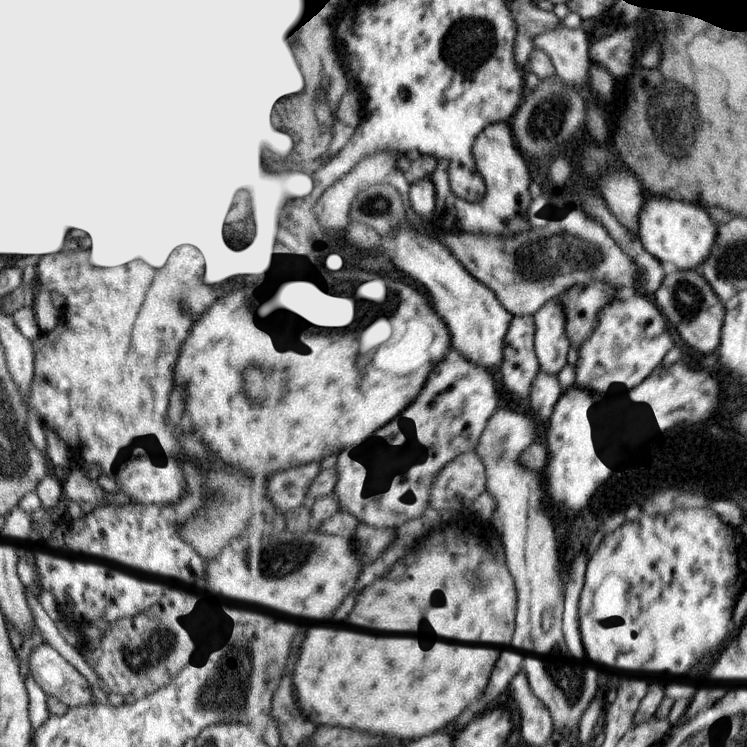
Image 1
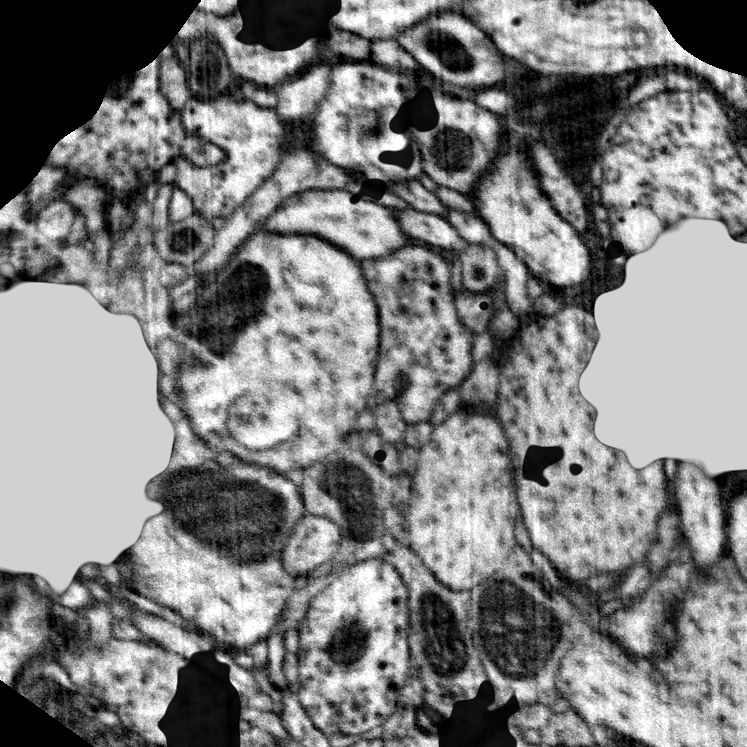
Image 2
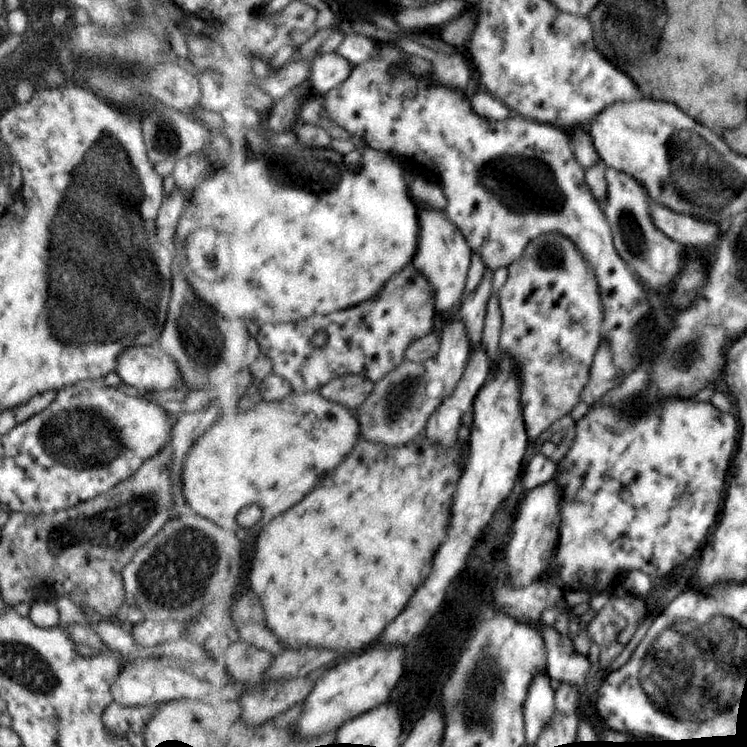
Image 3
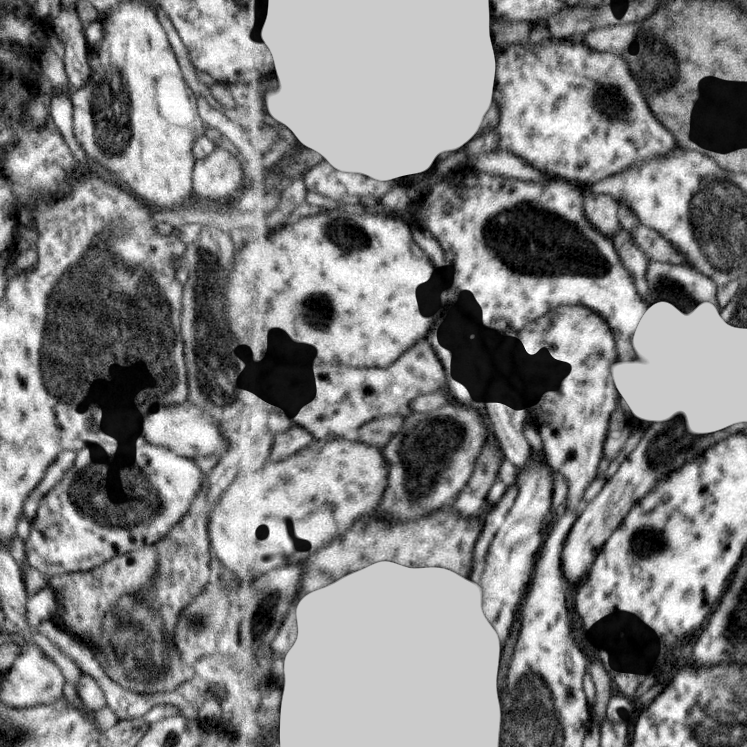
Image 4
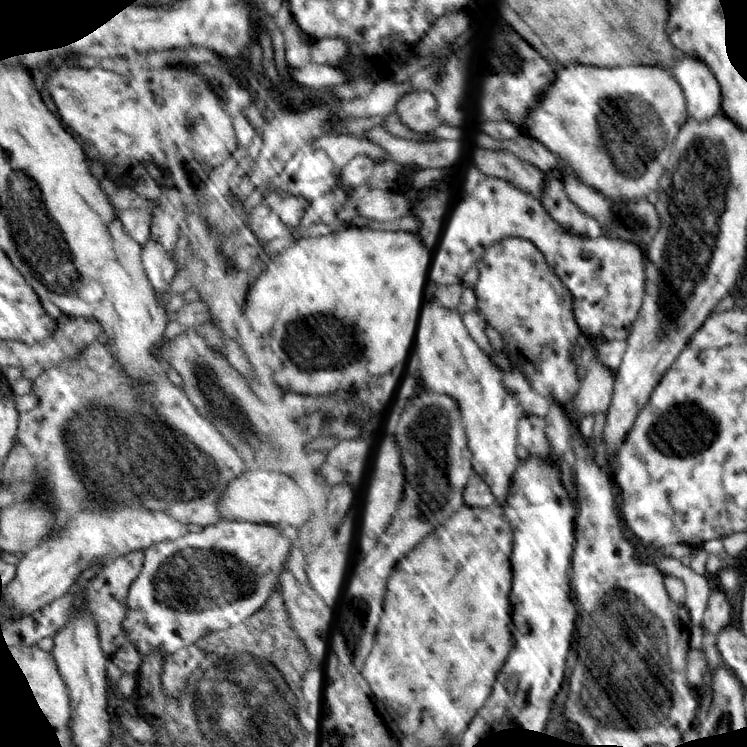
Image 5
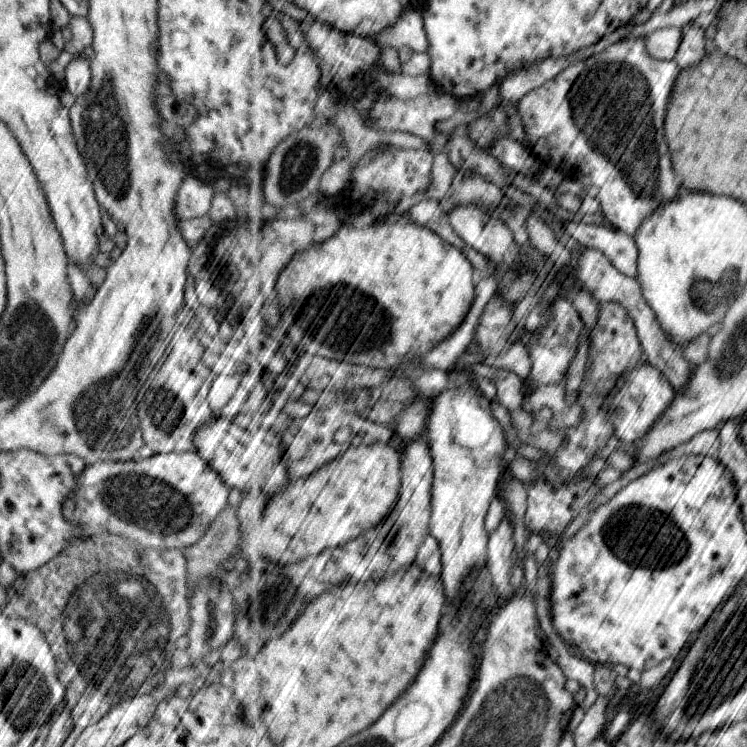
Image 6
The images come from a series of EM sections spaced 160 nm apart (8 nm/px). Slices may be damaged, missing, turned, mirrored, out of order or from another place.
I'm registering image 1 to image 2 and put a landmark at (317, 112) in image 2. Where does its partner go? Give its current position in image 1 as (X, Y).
(566, 268)

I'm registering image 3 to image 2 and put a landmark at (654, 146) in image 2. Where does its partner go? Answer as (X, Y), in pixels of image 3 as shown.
(657, 429)

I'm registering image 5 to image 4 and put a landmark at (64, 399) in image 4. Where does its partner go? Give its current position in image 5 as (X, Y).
(110, 511)

